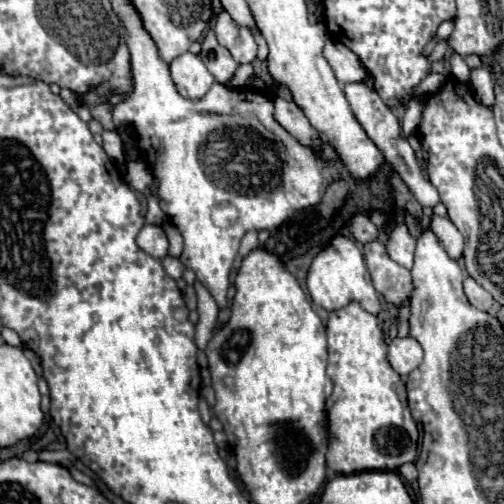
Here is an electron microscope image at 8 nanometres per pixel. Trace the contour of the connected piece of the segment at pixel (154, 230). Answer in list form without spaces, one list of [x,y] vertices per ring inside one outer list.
[[[144,225],[136,237],[136,243],[154,259],[164,259],[168,255],[168,239],[158,225]]]

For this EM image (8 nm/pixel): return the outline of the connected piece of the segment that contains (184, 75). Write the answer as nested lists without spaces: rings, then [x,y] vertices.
[[[182,53],[180,57],[176,57],[170,63],[170,73],[180,95],[188,99],[204,97],[204,93],[214,83],[214,77],[210,75],[210,71],[202,63],[202,59],[194,53]]]

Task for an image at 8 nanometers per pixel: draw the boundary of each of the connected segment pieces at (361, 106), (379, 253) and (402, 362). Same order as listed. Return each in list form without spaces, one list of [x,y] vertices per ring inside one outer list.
[[[348,83],[348,85],[344,85],[344,93],[346,93],[346,99],[348,99],[348,103],[352,107],[352,113],[356,115],[358,123],[362,125],[362,129],[366,131],[366,135],[374,141],[374,145],[382,151],[384,159],[388,159],[388,163],[392,165],[392,169],[408,185],[408,189],[416,197],[416,201],[422,207],[434,207],[434,205],[438,205],[440,203],[440,195],[438,195],[436,187],[428,179],[424,179],[422,169],[416,163],[416,157],[414,157],[414,151],[412,151],[410,143],[400,133],[398,119],[394,117],[394,113],[390,111],[390,107],[380,99],[380,95],[374,89],[370,89],[366,83]]]
[[[372,213],[370,219],[372,219],[372,223],[376,223],[380,227],[380,239],[364,245],[366,265],[372,275],[372,283],[374,283],[376,291],[380,291],[388,303],[400,305],[404,299],[410,297],[410,293],[414,289],[410,271],[402,265],[396,265],[384,249],[384,241],[388,241],[388,235],[382,231],[384,215]]]
[[[396,337],[388,345],[388,361],[396,373],[408,375],[422,361],[422,347],[414,337]]]

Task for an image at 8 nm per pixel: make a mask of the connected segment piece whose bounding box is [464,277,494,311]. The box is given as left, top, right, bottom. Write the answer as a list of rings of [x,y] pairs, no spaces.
[[[466,277],[466,281],[464,281],[464,293],[466,293],[468,301],[474,307],[478,307],[480,311],[488,311],[492,307],[492,303],[494,303],[492,295],[486,289],[482,289],[472,277]]]

